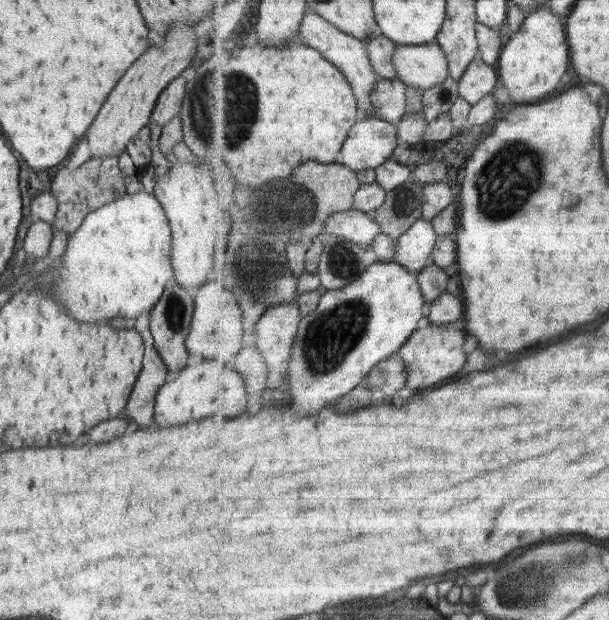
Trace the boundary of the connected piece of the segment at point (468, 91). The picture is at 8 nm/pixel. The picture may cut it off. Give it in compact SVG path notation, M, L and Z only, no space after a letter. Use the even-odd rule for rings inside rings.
M482 56L474 61L460 84L462 97L472 104L482 102L488 95L494 93L502 84L499 66L484 61Z

